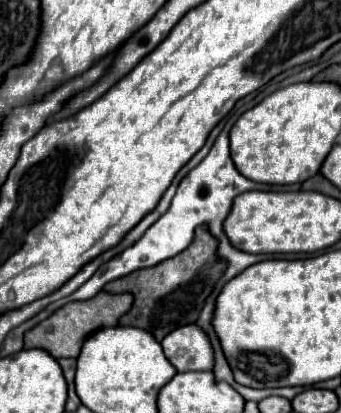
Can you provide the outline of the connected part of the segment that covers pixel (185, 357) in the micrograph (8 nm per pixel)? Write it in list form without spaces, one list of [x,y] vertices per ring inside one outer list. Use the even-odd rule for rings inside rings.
[[[198,325],[178,327],[162,339],[162,347],[176,371],[212,371],[214,349],[210,337]]]

